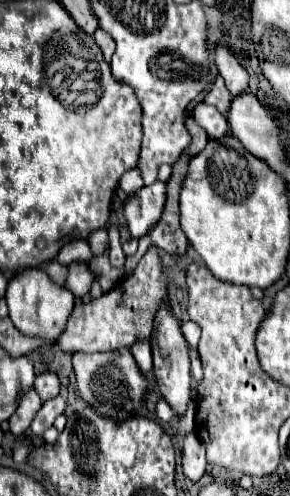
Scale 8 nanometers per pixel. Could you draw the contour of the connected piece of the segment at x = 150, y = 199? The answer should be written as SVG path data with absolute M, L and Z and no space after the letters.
M155 181L149 187L143 187L135 197L125 201L125 217L131 231L131 237L139 239L147 235L163 213L167 199L167 187L163 181Z

